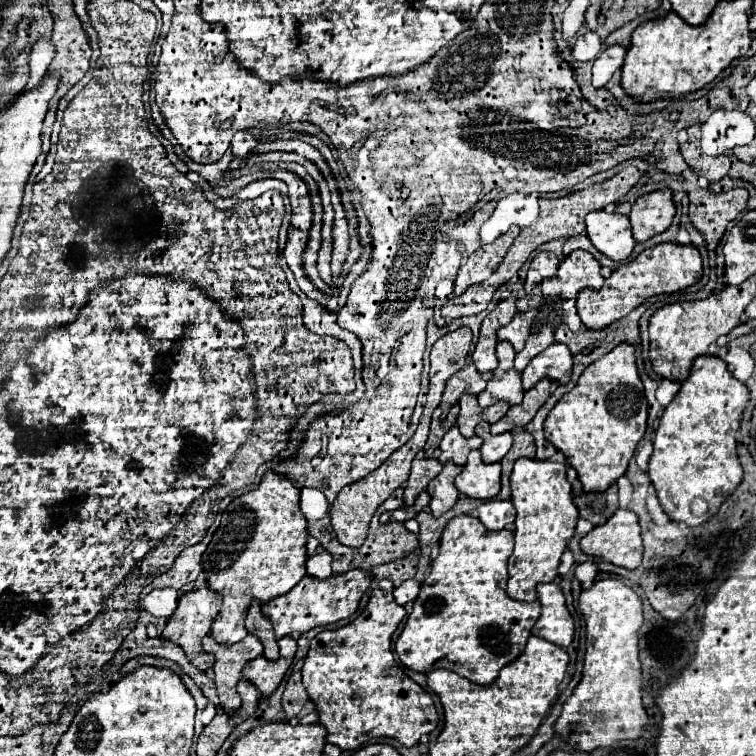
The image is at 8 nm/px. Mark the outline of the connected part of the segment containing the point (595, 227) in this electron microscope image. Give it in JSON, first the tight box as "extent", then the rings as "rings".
{"extent":[587,210,635,262],"rings":[[[595,210],[587,218],[587,236],[593,246],[615,262],[623,262],[633,252],[635,240],[631,236],[629,218],[617,212]]]}

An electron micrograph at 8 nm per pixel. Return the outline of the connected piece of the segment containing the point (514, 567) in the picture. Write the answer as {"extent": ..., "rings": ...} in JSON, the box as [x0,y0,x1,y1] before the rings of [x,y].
{"extent":[507,458,577,602],"rings":[[[523,458],[515,462],[511,474],[513,506],[517,510],[515,520],[515,550],[509,558],[509,584],[507,592],[513,600],[535,602],[537,584],[553,582],[557,576],[561,554],[567,550],[569,538],[577,526],[577,506],[573,504],[571,484],[565,476],[565,464],[551,460]]]}

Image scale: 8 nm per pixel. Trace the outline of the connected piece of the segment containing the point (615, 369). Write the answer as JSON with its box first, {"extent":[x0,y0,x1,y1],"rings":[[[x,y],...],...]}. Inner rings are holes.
{"extent":[545,344,647,492],"rings":[[[619,344],[615,352],[587,366],[577,386],[549,412],[545,424],[547,440],[563,452],[567,462],[577,470],[585,492],[603,492],[625,474],[645,430],[647,400],[631,344]]]}

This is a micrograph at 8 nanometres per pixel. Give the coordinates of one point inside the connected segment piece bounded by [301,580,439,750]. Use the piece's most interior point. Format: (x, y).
(361, 693)

